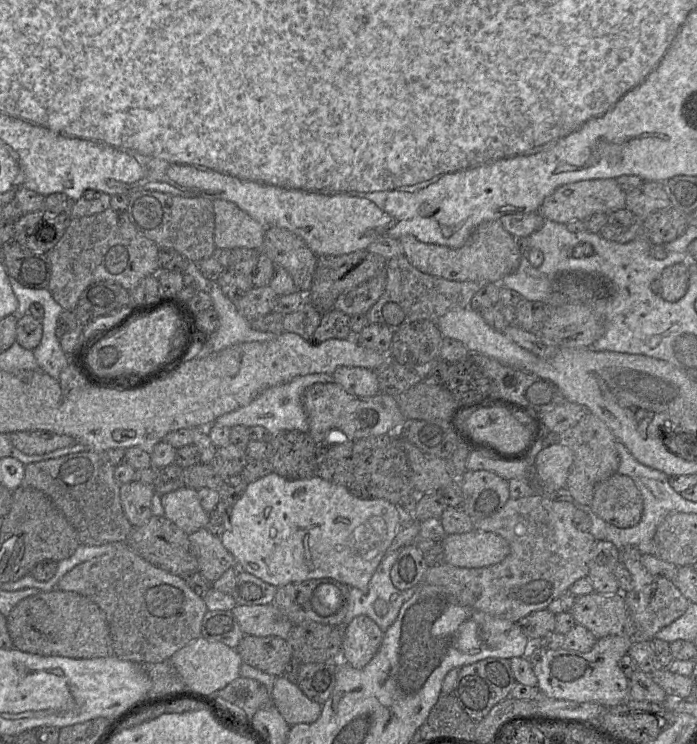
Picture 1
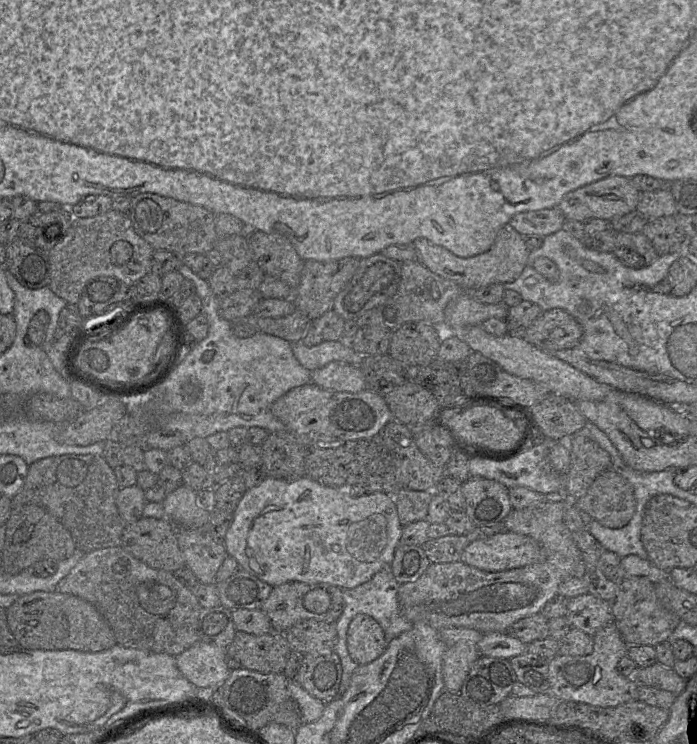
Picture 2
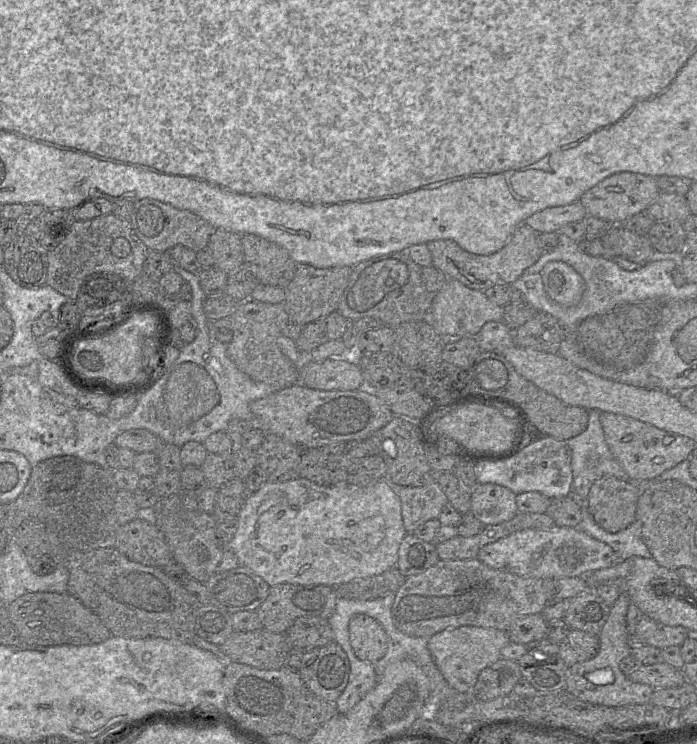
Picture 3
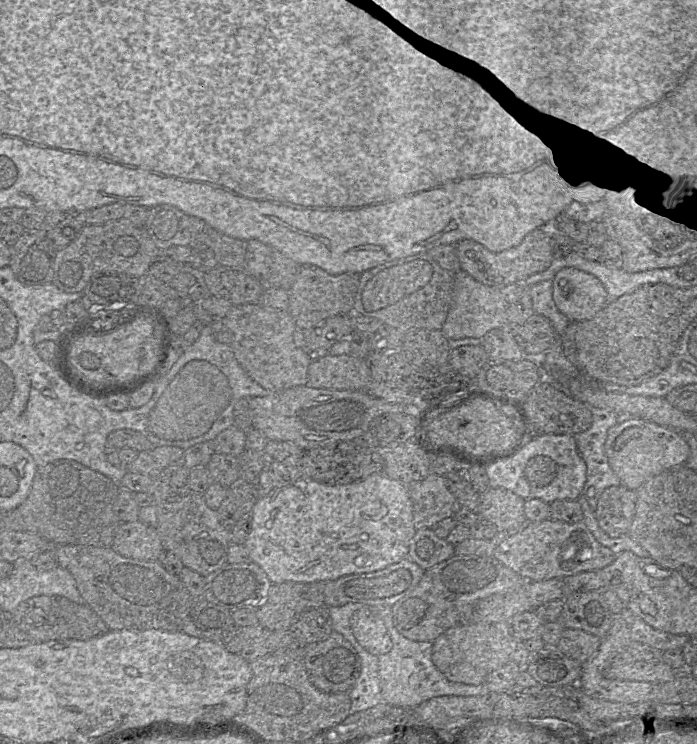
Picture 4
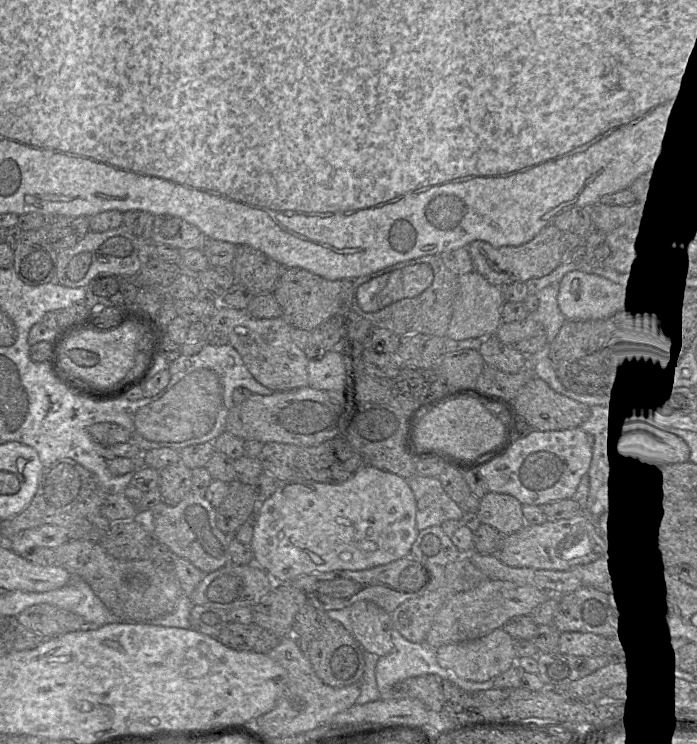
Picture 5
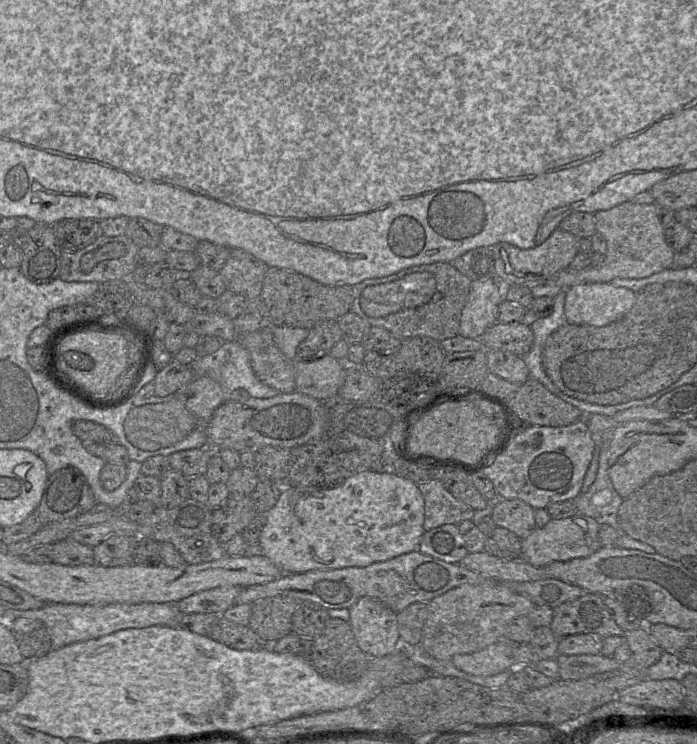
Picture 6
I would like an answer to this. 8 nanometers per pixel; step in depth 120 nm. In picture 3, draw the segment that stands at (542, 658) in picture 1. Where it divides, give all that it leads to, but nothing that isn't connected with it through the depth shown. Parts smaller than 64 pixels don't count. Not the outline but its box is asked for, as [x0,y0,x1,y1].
[566,592,654,707]

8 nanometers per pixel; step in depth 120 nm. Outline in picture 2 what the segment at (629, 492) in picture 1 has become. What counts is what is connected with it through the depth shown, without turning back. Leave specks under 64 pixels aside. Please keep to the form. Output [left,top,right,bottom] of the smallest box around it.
[575,469,636,529]

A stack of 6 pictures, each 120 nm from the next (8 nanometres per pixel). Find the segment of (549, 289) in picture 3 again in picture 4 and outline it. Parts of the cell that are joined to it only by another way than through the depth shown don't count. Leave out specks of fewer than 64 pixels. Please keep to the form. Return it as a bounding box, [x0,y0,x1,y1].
[551,267,607,321]

